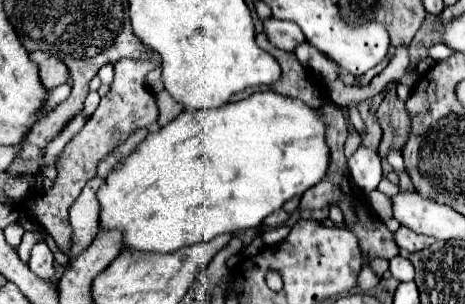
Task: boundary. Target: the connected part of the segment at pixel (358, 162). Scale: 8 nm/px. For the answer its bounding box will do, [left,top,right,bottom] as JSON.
[348,146,382,192]

